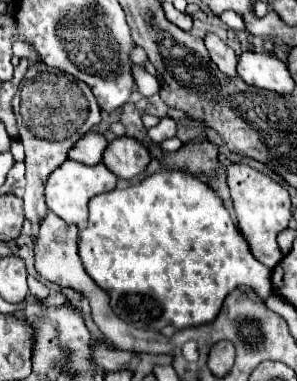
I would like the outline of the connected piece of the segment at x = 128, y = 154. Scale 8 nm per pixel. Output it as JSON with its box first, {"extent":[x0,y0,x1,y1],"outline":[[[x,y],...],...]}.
{"extent":[104,138,150,178],"outline":[[[116,138],[104,150],[106,168],[114,172],[118,178],[134,178],[142,174],[150,162],[150,152],[144,144],[132,138]]]}

